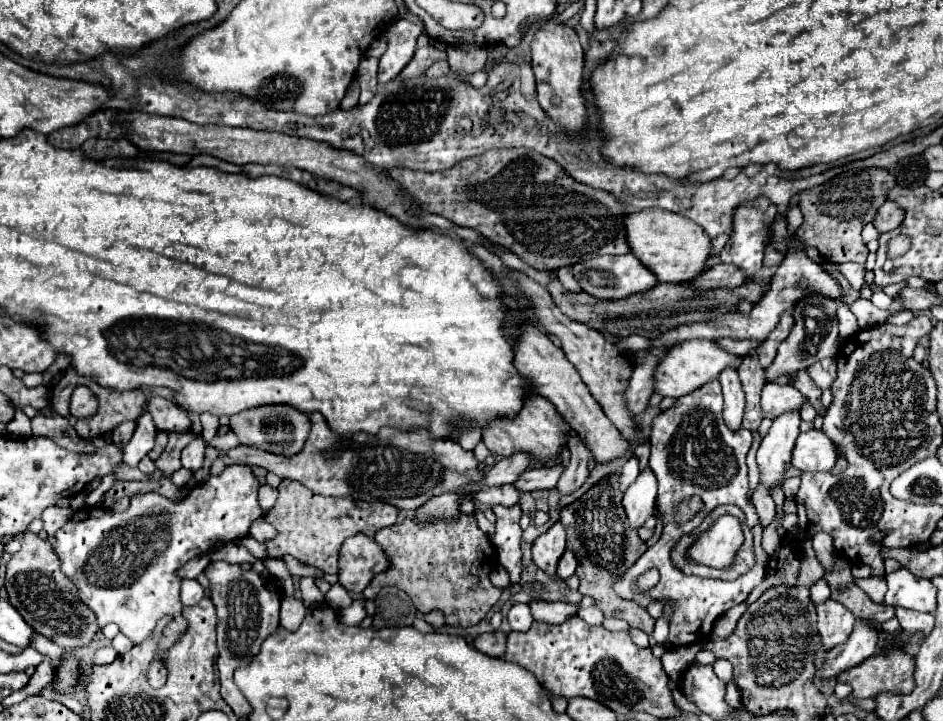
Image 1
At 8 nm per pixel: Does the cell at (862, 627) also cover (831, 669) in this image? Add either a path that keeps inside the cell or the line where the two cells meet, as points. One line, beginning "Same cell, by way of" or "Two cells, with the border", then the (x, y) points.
Same cell, by way of (840, 661)

